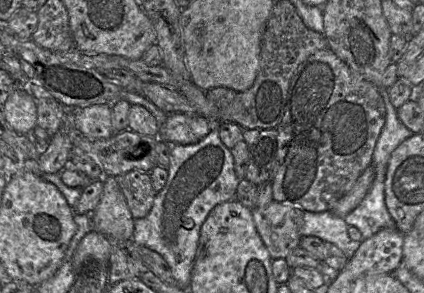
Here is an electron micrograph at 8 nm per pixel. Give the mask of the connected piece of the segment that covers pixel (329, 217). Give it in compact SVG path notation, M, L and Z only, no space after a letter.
M306 211L300 229L301 236L316 236L338 246L350 259L361 245L361 241L352 240L348 234L349 225L345 219L333 211Z

